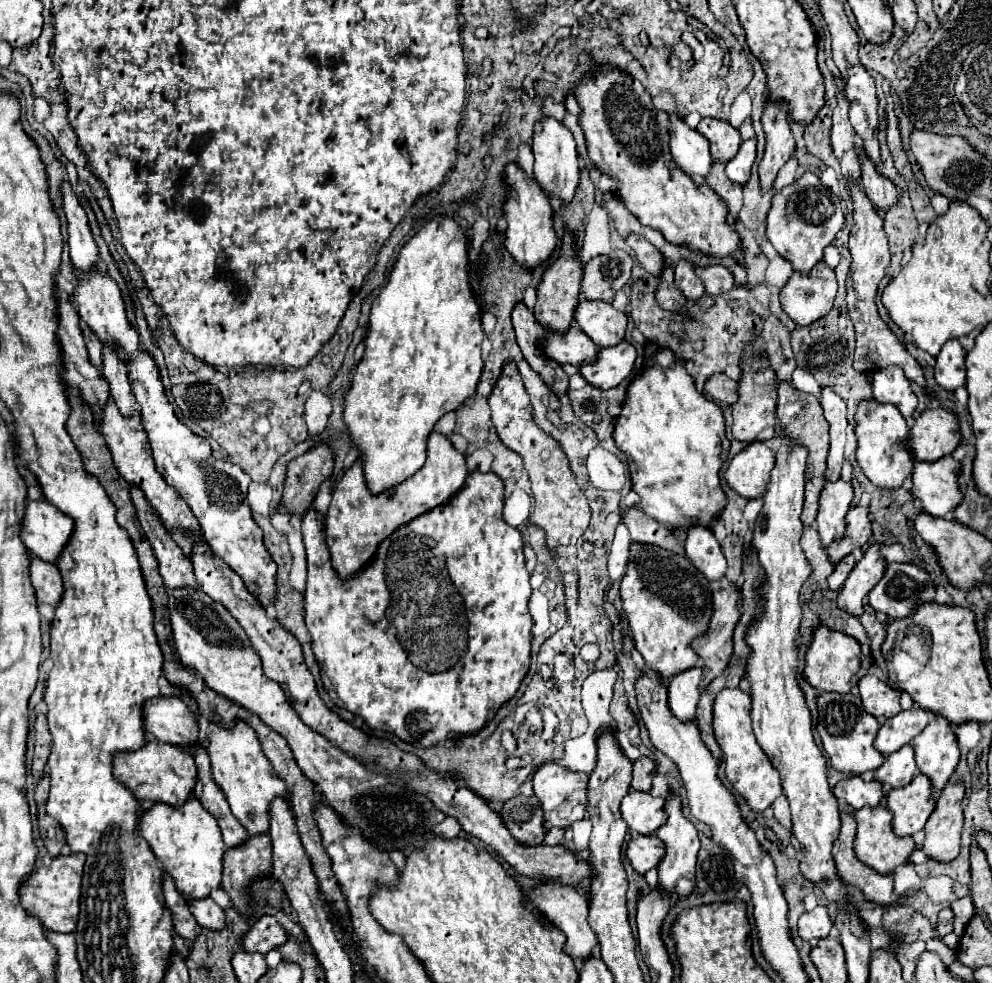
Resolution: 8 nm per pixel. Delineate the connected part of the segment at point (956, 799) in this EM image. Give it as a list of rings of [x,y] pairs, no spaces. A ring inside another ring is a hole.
[[[956,782],[948,784],[940,794],[932,816],[924,828],[924,854],[934,862],[950,862],[960,852],[960,832],[964,824],[962,810],[964,786]]]

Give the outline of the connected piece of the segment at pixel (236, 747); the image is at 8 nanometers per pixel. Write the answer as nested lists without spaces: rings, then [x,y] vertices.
[[[238,720],[234,730],[220,728],[220,724],[210,724],[206,728],[206,736],[208,736],[206,750],[212,762],[212,776],[214,782],[224,790],[232,814],[248,830],[250,836],[266,834],[270,820],[268,806],[274,798],[288,800],[288,788],[276,776],[276,772],[272,772],[272,764],[266,760],[262,746],[256,738],[256,732],[250,726],[246,726],[242,720]]]

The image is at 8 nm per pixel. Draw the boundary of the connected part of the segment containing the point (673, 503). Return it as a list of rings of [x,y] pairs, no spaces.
[[[658,348],[652,352],[648,366],[632,378],[628,390],[626,390],[626,400],[622,404],[622,412],[616,418],[614,426],[614,442],[616,446],[626,454],[628,460],[628,470],[630,470],[630,480],[632,480],[632,490],[640,494],[642,498],[642,510],[670,526],[682,526],[686,530],[686,556],[692,560],[692,564],[708,578],[708,580],[720,580],[726,574],[726,558],[720,550],[718,540],[714,538],[710,528],[710,522],[724,510],[728,498],[722,492],[718,470],[724,464],[724,416],[718,404],[710,402],[704,398],[700,392],[696,392],[692,376],[686,372],[686,368],[674,358],[670,348]]]

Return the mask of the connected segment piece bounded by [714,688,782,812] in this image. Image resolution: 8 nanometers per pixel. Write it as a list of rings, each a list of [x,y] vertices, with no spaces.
[[[722,690],[714,702],[714,736],[722,748],[724,764],[726,764],[726,778],[734,786],[738,794],[742,794],[752,808],[752,812],[764,812],[774,800],[782,794],[780,776],[764,750],[758,746],[756,736],[752,732],[752,700],[742,690]]]

